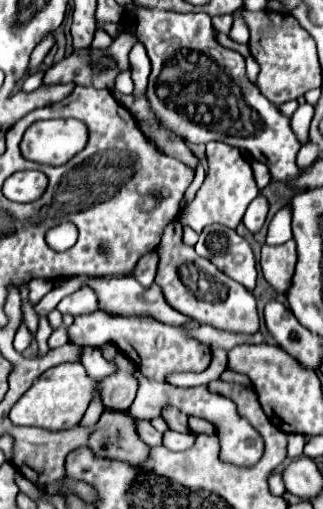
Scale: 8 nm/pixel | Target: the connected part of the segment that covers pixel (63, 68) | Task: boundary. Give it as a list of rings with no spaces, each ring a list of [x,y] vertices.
[[[121,32],[109,50],[95,50],[91,48],[89,52],[73,52],[69,58],[63,58],[59,64],[51,66],[47,72],[45,72],[45,78],[43,78],[43,84],[45,86],[53,86],[53,84],[67,84],[67,82],[77,82],[81,86],[95,86],[95,88],[113,88],[113,82],[115,82],[115,76],[129,68],[129,52],[135,44],[135,36],[129,34],[129,32]]]

